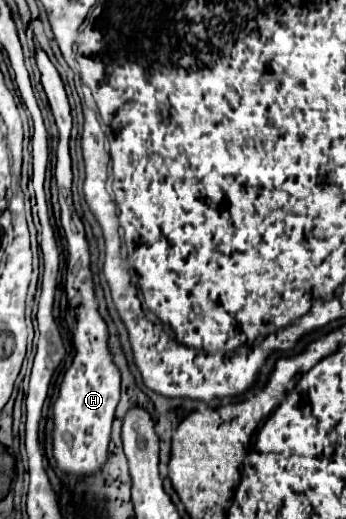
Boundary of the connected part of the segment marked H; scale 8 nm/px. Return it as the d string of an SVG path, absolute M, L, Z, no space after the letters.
M37 49L37 65L41 69L41 83L47 93L51 111L55 115L57 127L59 127L59 147L57 147L57 165L55 165L55 177L57 177L57 191L59 191L59 205L61 205L61 225L67 239L67 283L65 293L67 295L79 295L81 303L77 309L71 309L67 313L67 325L73 333L73 347L75 347L75 361L67 369L59 399L53 405L53 455L61 469L71 471L75 475L85 475L89 471L101 469L107 459L107 445L111 437L111 423L115 419L115 409L119 403L119 369L113 363L113 353L109 349L109 331L107 323L99 315L99 303L93 289L93 275L91 275L91 251L89 241L85 237L85 227L81 219L77 217L77 211L73 207L73 171L71 171L71 155L69 155L69 135L71 135L71 107L69 99L63 87L63 81L55 69L55 65L49 61L49 57Z

